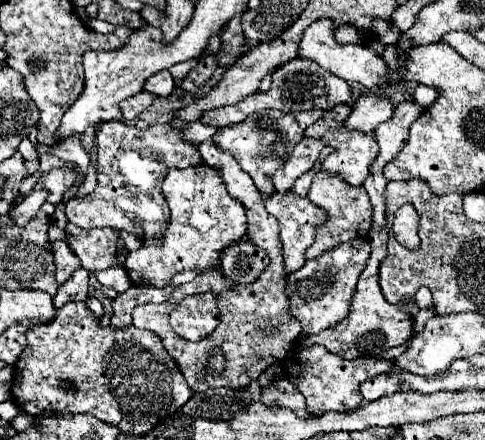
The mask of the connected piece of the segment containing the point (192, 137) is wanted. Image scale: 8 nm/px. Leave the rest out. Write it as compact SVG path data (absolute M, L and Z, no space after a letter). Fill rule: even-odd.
M193 122L193 124L187 124L181 132L187 144L201 146L207 138L211 138L217 132L217 128L209 128L209 126L203 126L201 122Z

